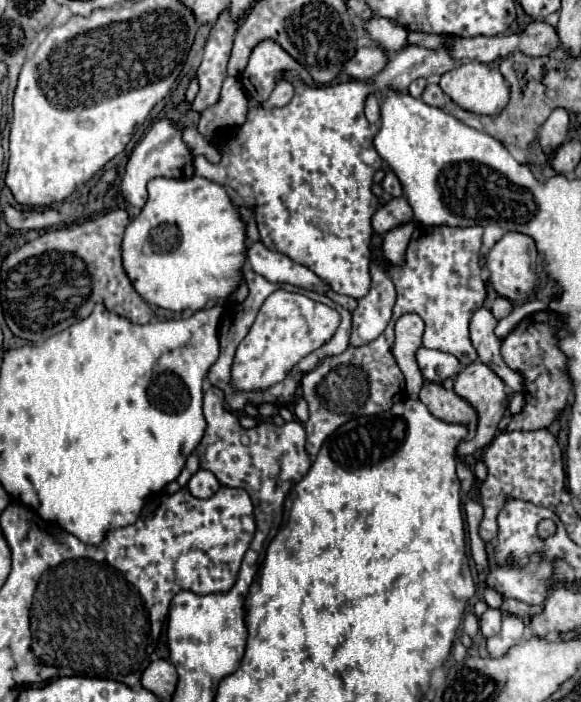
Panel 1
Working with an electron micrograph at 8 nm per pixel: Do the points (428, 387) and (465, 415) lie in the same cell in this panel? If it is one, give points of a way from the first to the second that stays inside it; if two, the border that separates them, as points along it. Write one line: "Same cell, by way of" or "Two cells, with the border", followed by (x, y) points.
Same cell, by way of (465, 411)

